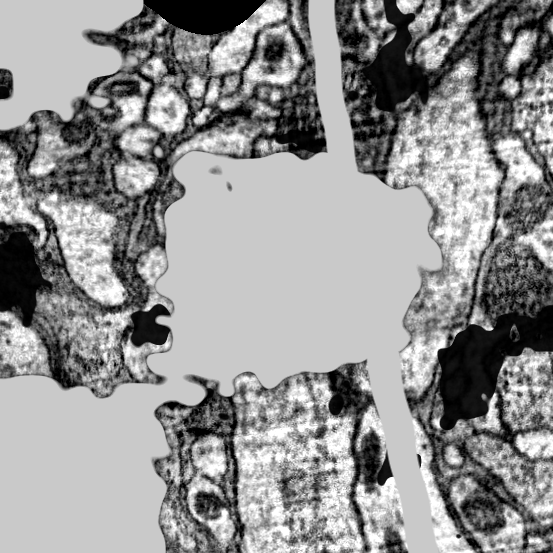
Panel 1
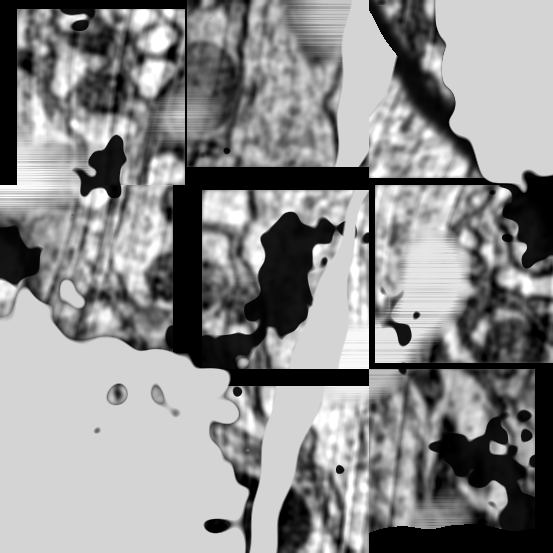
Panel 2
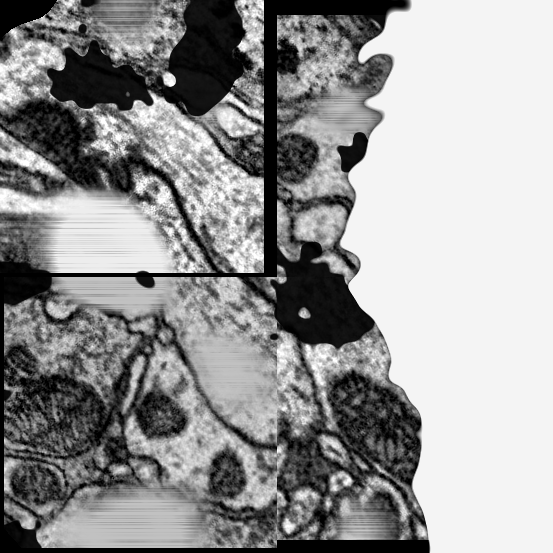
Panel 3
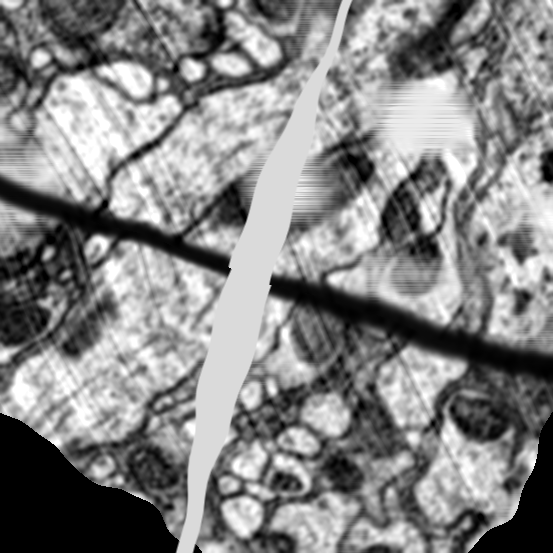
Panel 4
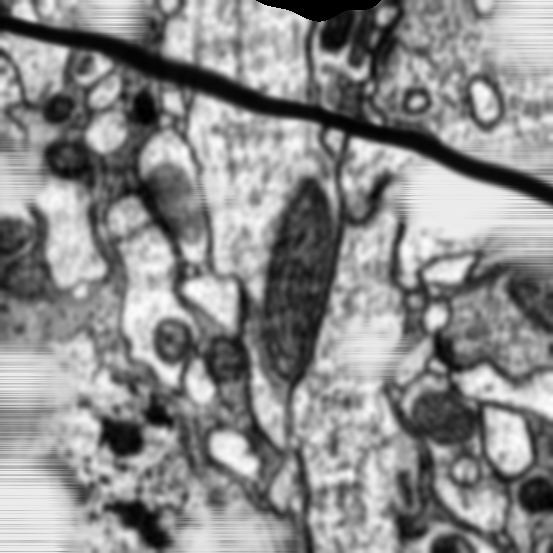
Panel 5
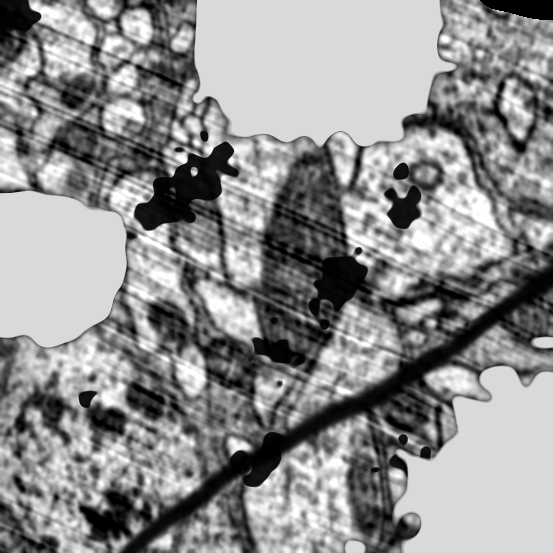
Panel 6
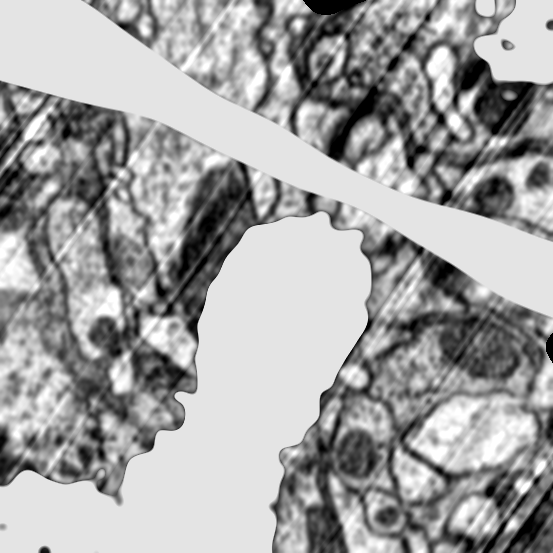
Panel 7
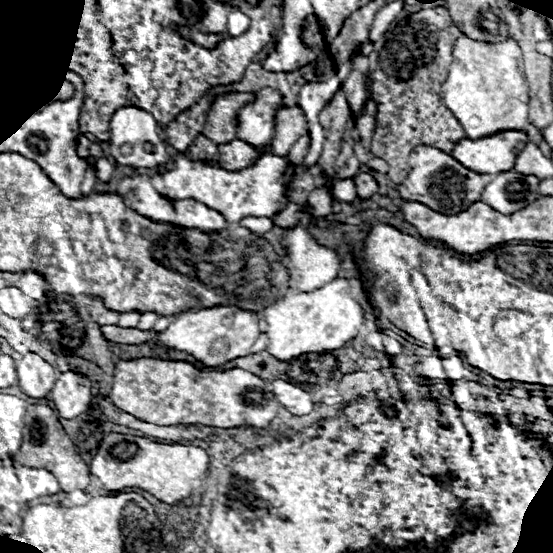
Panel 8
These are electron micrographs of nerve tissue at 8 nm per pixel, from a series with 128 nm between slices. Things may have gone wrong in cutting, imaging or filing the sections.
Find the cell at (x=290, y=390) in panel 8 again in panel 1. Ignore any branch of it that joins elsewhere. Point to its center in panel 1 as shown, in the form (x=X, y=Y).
(x=209, y=452)

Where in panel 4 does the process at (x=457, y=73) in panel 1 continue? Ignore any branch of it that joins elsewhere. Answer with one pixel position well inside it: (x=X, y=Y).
(x=345, y=85)

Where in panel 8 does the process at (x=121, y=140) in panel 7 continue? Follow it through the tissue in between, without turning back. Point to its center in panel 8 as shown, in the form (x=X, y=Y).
(x=101, y=315)

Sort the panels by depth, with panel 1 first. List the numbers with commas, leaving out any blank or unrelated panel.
1, 2, 3, 4, 5, 6, 7, 8

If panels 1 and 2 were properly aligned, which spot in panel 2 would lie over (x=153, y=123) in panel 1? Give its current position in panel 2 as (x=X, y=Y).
(x=175, y=28)

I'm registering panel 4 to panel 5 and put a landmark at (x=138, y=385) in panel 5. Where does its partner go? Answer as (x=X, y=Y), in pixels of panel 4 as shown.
(x=469, y=272)

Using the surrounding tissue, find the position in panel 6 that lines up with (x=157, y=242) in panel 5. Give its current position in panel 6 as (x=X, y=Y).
(x=161, y=232)

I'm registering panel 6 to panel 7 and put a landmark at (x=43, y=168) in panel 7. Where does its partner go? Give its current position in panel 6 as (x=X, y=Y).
(x=120, y=126)

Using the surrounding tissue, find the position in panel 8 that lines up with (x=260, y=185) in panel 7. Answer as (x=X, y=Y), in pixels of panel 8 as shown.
(x=185, y=201)

